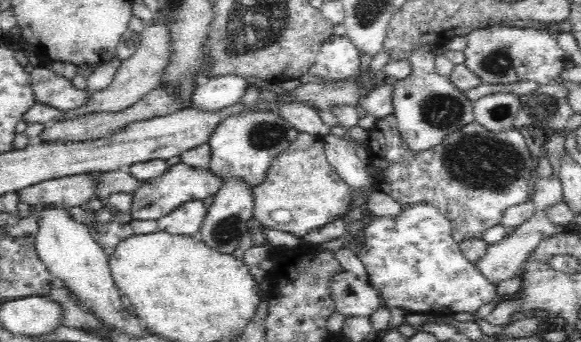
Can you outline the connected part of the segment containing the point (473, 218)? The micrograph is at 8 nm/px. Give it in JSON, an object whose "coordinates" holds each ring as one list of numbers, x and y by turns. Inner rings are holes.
{"coordinates":[[388,115,384,118,378,119,375,126,372,127,368,133,368,141,365,145,368,150,368,164,373,166,373,181,375,182,376,188,381,192,385,192,387,196,391,196,393,200,397,200,397,202,402,204,403,207,410,204,425,203,438,208,439,211,441,211,441,213,443,213,451,221,452,235,457,242,461,242,466,238,481,238,487,228,497,226,497,224,502,224,504,212,509,207,517,206,530,198,532,183,534,182,533,178,536,175,536,161,529,152,525,143,525,137,521,134,522,132,520,129,509,127,501,129,499,132,491,132,483,127,483,125,474,121,467,124,467,126,463,126,461,130,448,134,439,144,433,145,431,148,425,149,424,151,414,151,408,147,406,140,403,138,403,135,397,127,397,122,393,115]]}

